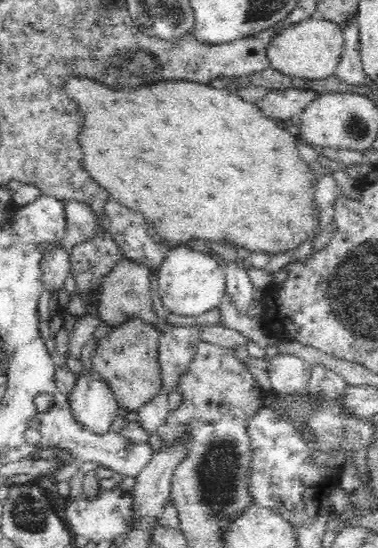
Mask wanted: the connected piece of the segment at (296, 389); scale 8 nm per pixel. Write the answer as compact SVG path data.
M279 353L267 361L271 392L279 396L301 393L311 379L314 366L297 356Z

